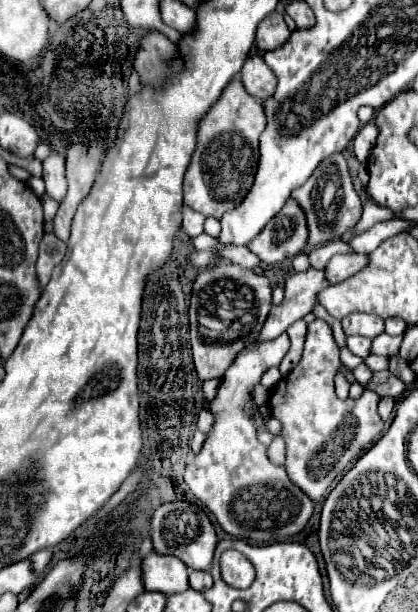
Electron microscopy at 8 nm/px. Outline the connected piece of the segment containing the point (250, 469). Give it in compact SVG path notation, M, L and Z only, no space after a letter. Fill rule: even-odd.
M281 334L271 342L261 342L251 350L239 352L227 368L225 380L213 400L213 404L217 404L215 426L207 434L203 450L187 466L183 476L189 490L215 514L227 534L265 544L281 542L301 532L313 514L313 502L291 484L285 468L269 462L267 448L257 440L255 426L251 426L251 418L243 410L243 404L253 404L249 390L253 390L267 368L281 364L289 346L289 336ZM243 490L251 490L251 496L245 496L245 500L241 496Z

